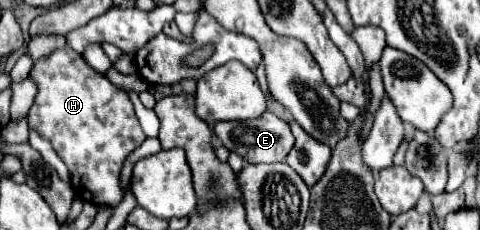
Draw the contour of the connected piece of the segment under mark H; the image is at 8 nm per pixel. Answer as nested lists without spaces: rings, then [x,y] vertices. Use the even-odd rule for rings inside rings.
[[[69,47],[37,61],[31,69],[31,79],[37,83],[39,93],[29,111],[29,127],[35,127],[53,143],[53,149],[71,173],[75,193],[83,201],[99,207],[117,207],[125,197],[121,189],[121,167],[127,155],[145,139],[127,93],[89,67]]]

